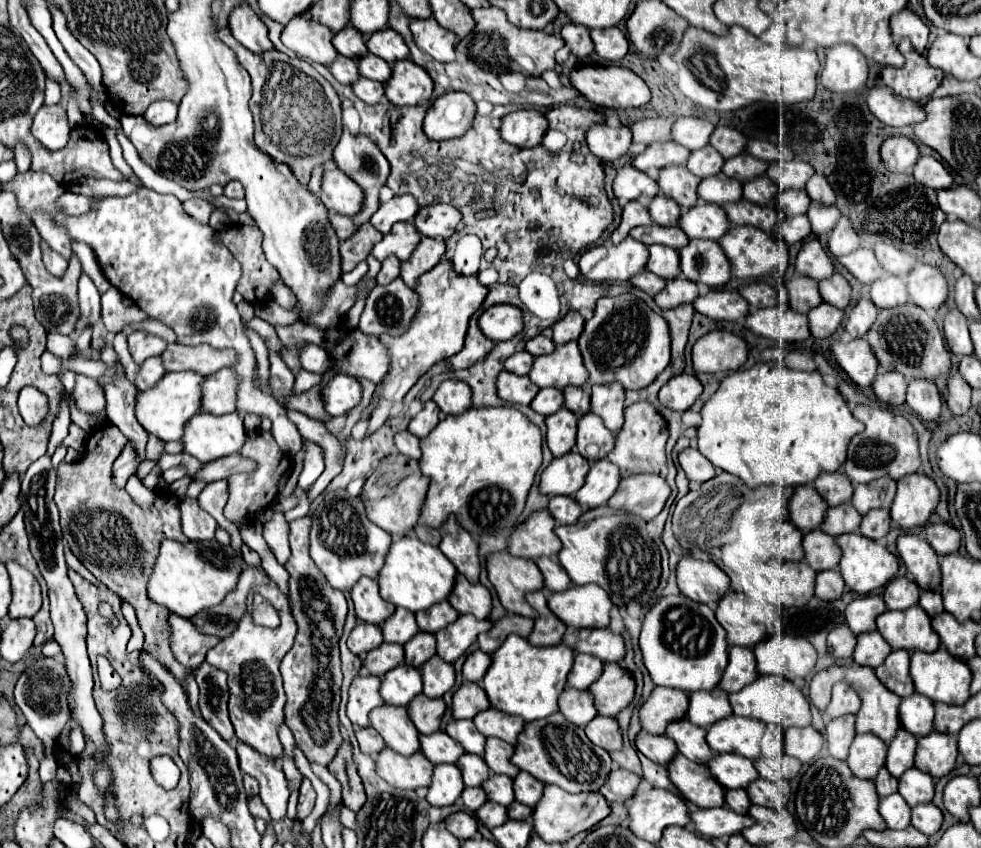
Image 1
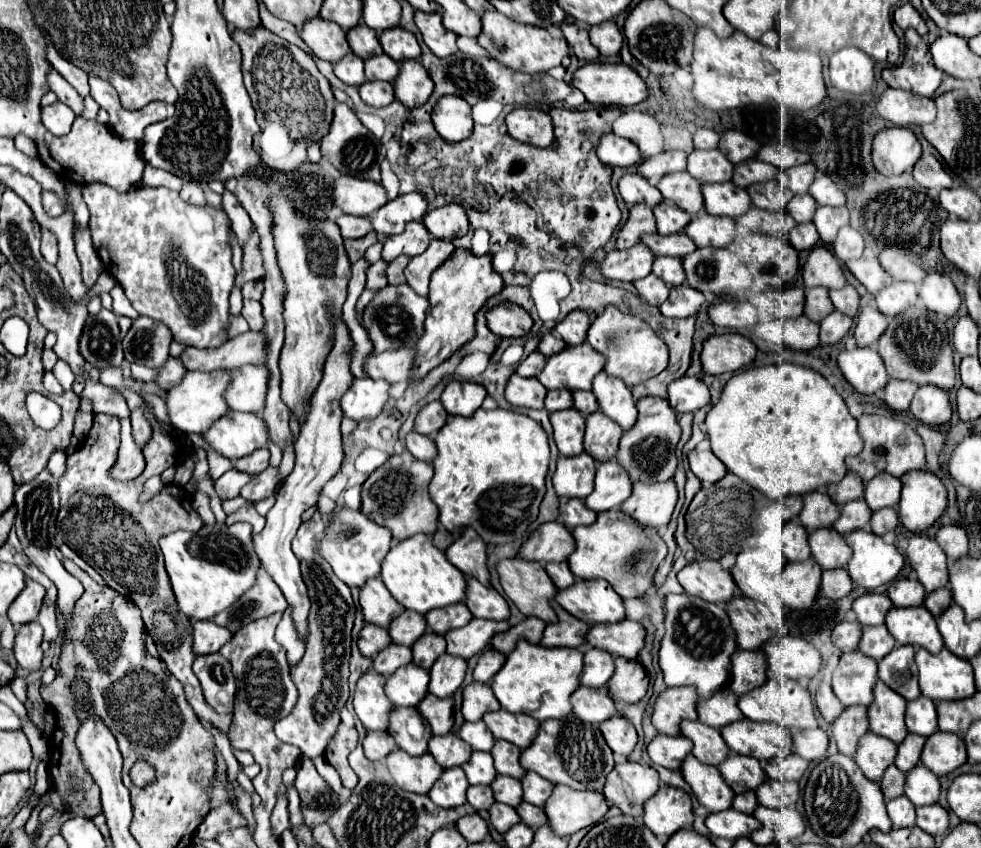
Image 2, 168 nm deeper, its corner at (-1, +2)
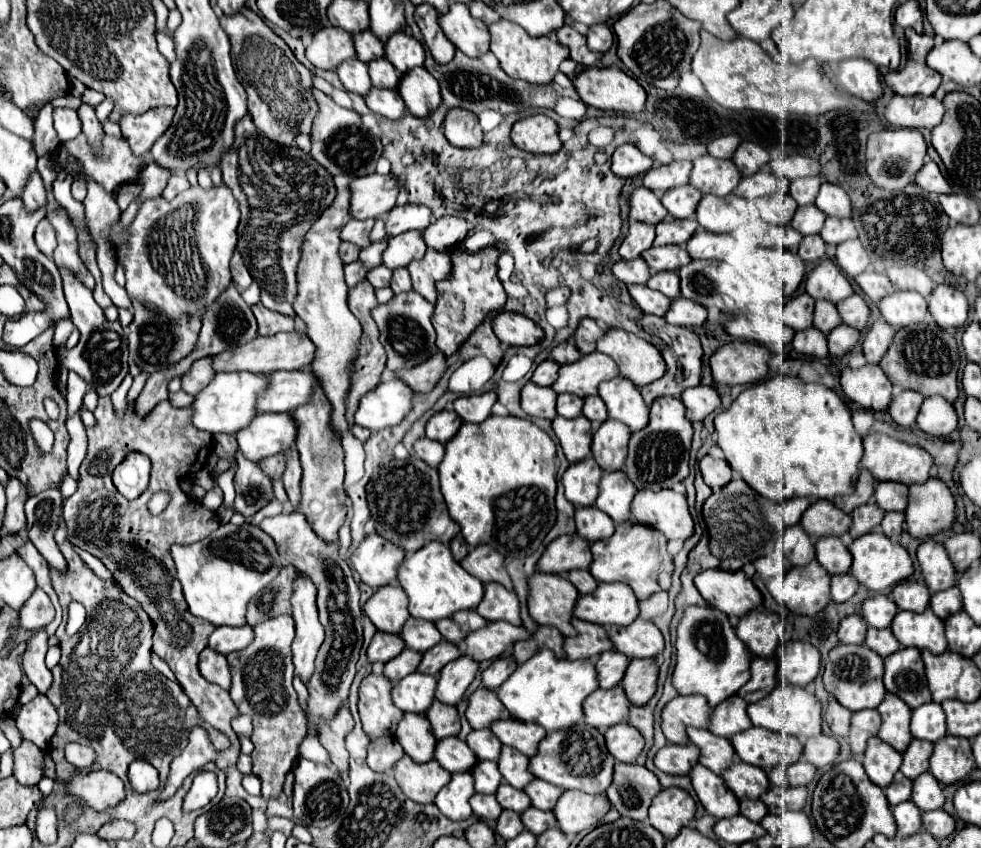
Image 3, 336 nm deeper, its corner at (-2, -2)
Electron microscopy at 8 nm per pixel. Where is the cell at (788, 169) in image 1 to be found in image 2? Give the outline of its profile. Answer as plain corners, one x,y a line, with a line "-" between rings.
804,163
804,165
796,165
796,167
790,167
786,171
780,171
778,175
778,181
790,189
792,193
796,195
806,195
808,193
808,187
812,185
816,177
816,167
814,163

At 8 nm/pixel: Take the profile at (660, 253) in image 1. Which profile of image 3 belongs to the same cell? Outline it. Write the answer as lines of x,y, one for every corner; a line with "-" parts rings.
659,271
659,273
653,273
651,279
647,281
647,285
653,287
653,289
657,289
657,291
661,291
669,299
677,299
681,295
679,275
675,271

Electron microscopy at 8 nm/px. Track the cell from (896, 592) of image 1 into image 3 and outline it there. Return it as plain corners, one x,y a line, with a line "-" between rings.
903,581
893,589
893,601
897,603
899,609
913,611
913,613
923,613
929,605
931,593
923,583
917,581

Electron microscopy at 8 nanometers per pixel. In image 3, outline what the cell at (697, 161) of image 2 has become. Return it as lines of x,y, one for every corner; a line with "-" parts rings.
703,155
703,157
697,157
693,161
693,169
691,169
691,175
689,175
689,185
697,187
703,195
711,193
711,195
721,195
723,197
723,195
733,193
737,183
746,176
749,175
741,175
741,171
737,171
737,167
733,163
733,157
731,159
717,159
717,157
711,157
711,155

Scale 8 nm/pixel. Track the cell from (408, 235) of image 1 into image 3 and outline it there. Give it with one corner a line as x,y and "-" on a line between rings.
407,231
397,237
389,237
389,245
383,253
383,265
389,269
407,267
415,259
423,259
427,245
421,231

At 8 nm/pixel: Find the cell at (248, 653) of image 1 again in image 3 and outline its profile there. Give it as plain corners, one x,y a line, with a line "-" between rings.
279,615
273,619
267,619
253,627
255,639
241,651
229,653
227,661
233,675
231,685
231,699
235,701
239,713
247,713
253,719
253,735
251,741
255,745
255,751
251,753
253,759
253,775
261,779
263,785
263,799
277,799
283,793
283,783
287,771
293,769
297,757
299,757
299,745
307,735
307,719
305,713
297,701
297,691
293,689
293,661
291,661
291,641
295,637
295,627
291,615

